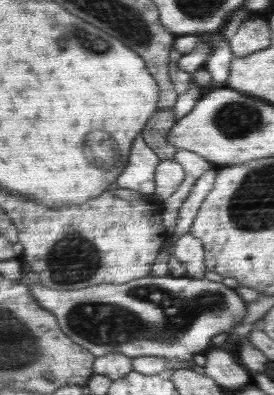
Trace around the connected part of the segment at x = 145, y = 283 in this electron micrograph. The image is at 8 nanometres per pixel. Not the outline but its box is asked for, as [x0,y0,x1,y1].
[20,275,247,370]

